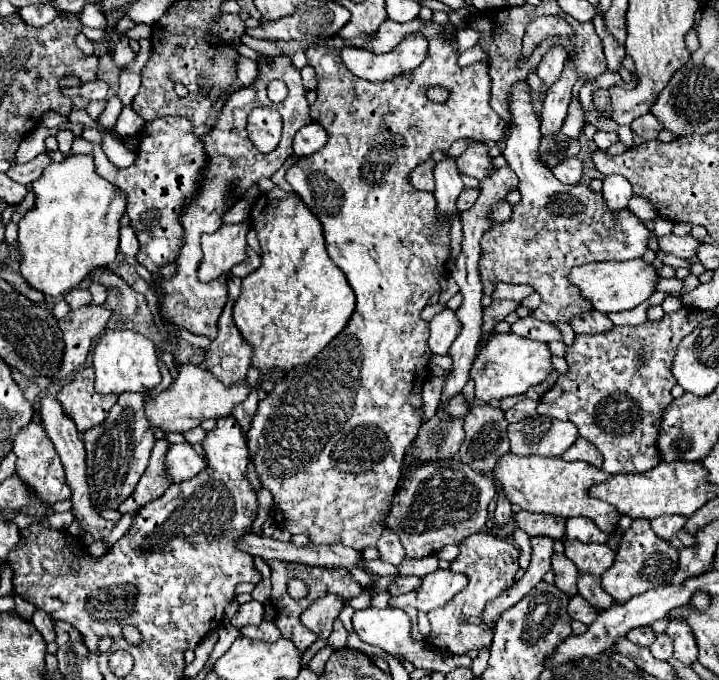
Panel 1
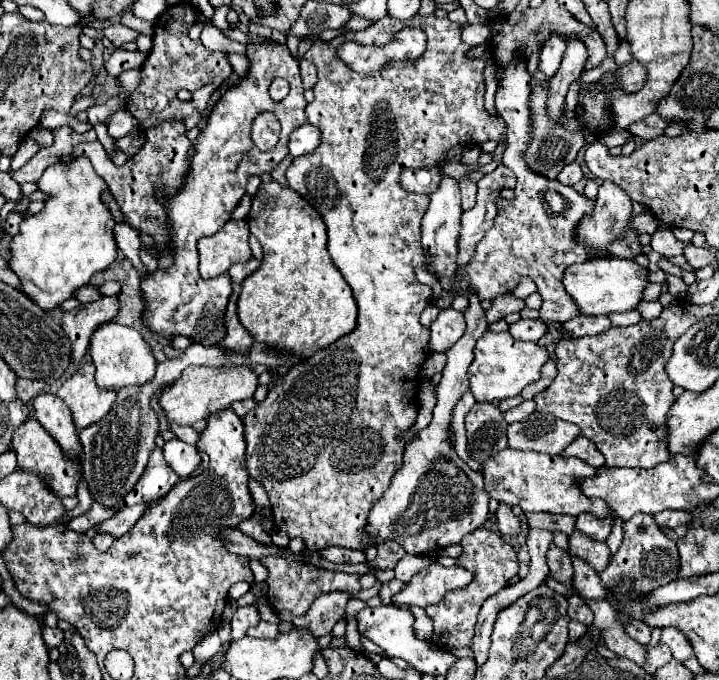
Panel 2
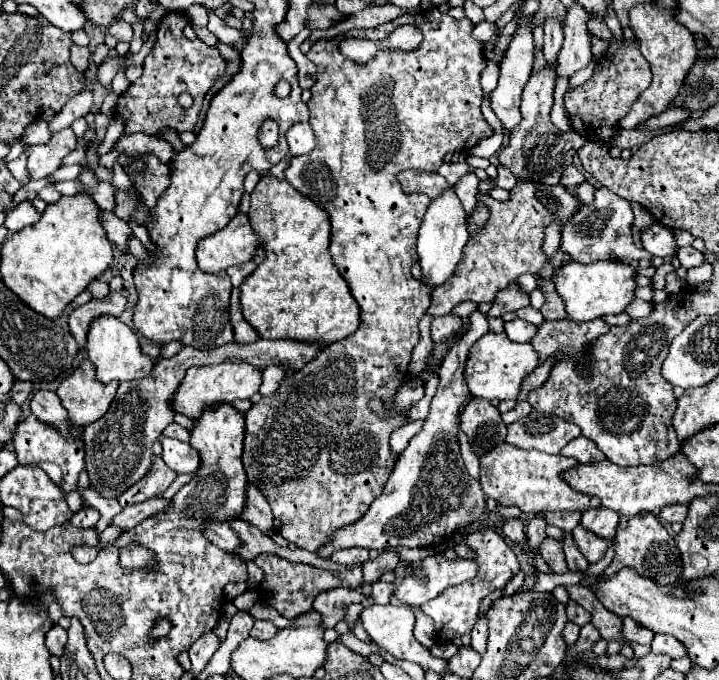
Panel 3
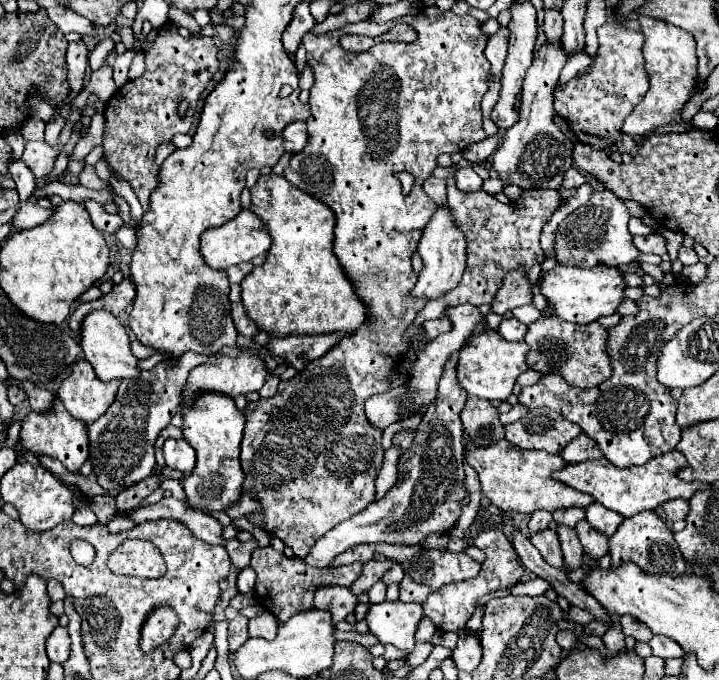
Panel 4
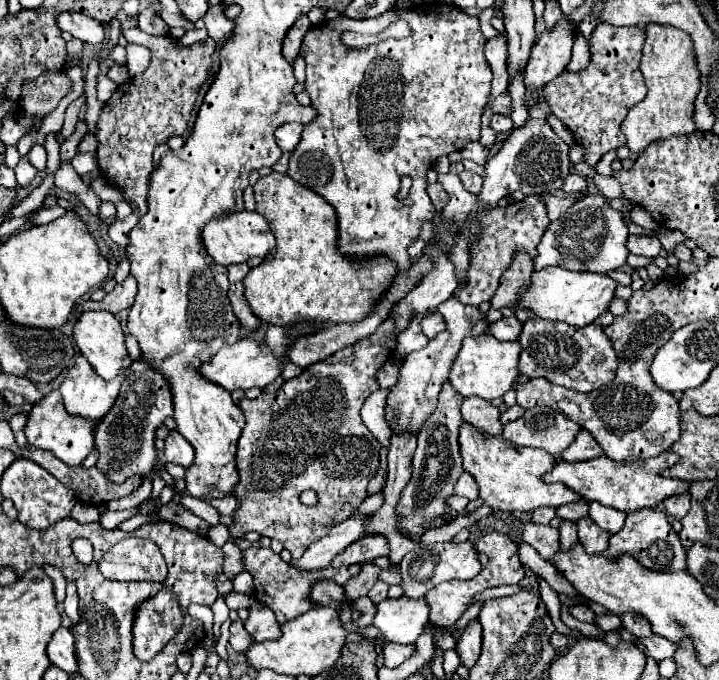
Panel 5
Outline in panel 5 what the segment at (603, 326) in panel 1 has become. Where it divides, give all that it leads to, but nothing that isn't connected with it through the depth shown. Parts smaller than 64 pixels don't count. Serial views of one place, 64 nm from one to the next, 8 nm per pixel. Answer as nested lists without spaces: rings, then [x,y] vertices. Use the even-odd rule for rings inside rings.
[[[532,318],[524,324],[518,342],[524,346],[524,352],[520,354],[520,374],[528,374],[530,378],[542,376],[578,392],[592,392],[594,388],[612,382],[616,376],[616,352],[612,350],[612,342],[598,324],[574,328],[564,322]]]

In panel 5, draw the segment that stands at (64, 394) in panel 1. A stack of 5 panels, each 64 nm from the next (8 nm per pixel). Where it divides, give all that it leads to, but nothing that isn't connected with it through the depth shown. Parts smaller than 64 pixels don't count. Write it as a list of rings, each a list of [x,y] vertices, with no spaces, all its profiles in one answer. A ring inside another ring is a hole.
[[[76,356],[74,366],[68,370],[64,382],[60,384],[60,394],[70,414],[88,420],[100,420],[112,408],[122,380],[122,376],[110,382],[102,380],[92,370],[88,360]]]

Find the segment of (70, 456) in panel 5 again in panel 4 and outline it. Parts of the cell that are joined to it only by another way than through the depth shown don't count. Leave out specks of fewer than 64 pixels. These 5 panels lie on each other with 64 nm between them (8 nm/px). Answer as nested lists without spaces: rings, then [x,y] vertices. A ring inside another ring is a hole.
[[[56,400],[56,412],[48,412],[48,416],[40,416],[38,412],[30,412],[20,424],[22,424],[20,440],[18,440],[18,446],[16,446],[18,452],[28,452],[36,458],[40,458],[40,456],[56,458],[72,474],[76,474],[80,470],[80,466],[88,460],[86,424],[80,424],[80,420],[74,420],[66,412],[66,408],[60,404],[60,400]]]

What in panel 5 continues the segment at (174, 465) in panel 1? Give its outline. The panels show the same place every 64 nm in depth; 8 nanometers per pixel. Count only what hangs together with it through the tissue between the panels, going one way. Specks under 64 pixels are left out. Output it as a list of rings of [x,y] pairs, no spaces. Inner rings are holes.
[[[176,430],[170,432],[170,436],[166,438],[166,444],[164,444],[164,456],[166,456],[166,462],[172,462],[172,464],[178,464],[182,468],[190,468],[192,462],[194,462],[194,448],[190,446],[190,442],[180,436]]]

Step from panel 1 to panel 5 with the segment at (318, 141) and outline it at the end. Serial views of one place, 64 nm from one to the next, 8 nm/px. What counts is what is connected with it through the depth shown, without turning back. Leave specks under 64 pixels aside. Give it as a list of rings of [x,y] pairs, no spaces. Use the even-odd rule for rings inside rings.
[[[298,122],[280,126],[280,130],[276,130],[276,142],[278,142],[278,146],[280,146],[282,150],[292,152],[292,150],[300,144],[302,130],[304,130],[304,124],[298,124]]]

